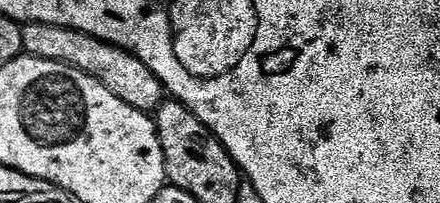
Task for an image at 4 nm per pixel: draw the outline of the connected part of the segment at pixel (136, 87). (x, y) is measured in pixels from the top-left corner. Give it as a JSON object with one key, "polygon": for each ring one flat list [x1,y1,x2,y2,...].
{"polygon":[[26,22,21,26,21,48,30,58,61,62,99,80,111,96,119,96,123,104,131,104,131,108,144,114,152,115,166,101,165,85,157,79,155,72,151,72,151,68,147,68,147,64,143,64,143,60,123,48,112,46,110,42,100,42,90,34,42,22]]}

